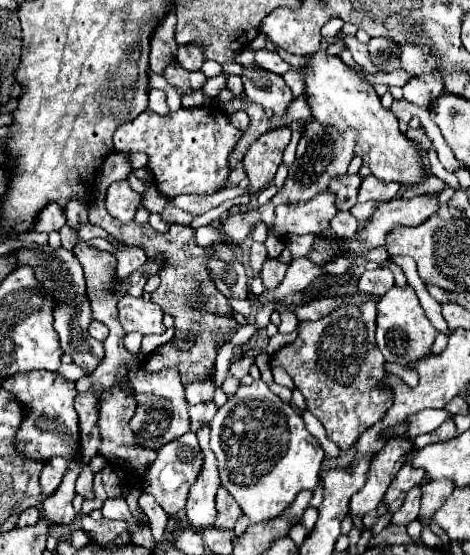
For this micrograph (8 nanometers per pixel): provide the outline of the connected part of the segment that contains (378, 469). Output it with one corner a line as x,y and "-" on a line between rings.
390,437
386,445
372,457
366,485
350,499
350,515
364,515
366,511
374,511
400,467
406,463
406,455
414,449
410,439

